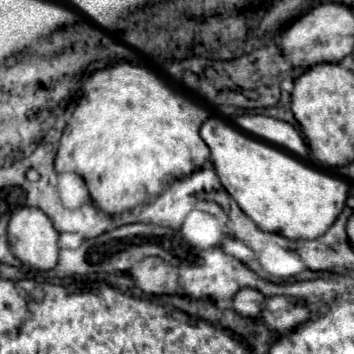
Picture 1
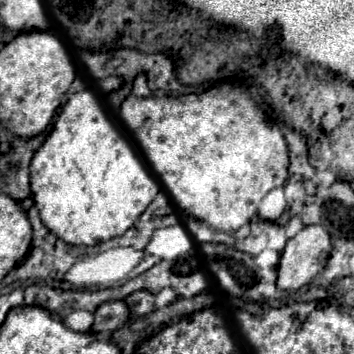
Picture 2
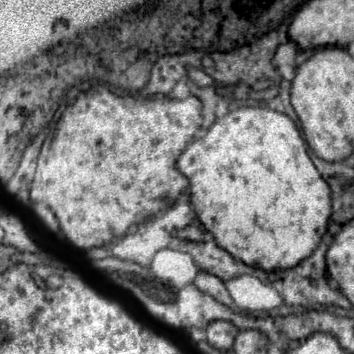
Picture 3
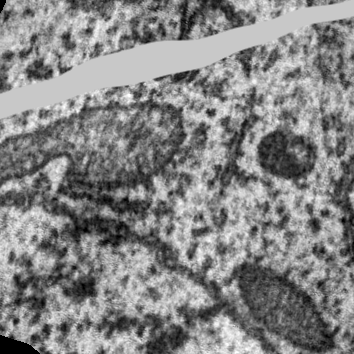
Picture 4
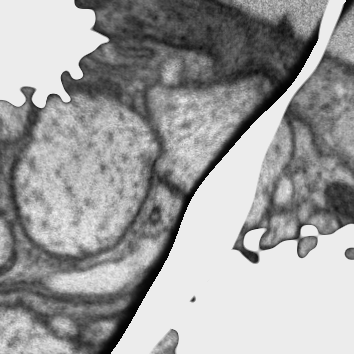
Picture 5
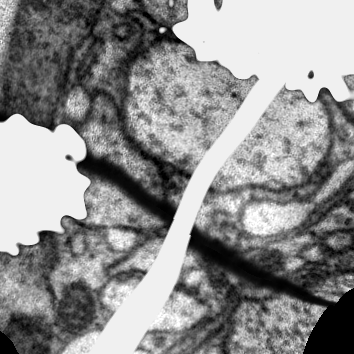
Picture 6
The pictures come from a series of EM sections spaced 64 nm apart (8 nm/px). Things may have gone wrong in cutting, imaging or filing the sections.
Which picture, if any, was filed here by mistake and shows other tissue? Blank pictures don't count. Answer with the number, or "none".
4

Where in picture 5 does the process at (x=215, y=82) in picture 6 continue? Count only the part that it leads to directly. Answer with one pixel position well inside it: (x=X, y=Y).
(x=80, y=189)

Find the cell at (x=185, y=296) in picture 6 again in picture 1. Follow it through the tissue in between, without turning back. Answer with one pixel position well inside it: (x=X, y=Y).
(x=32, y=239)

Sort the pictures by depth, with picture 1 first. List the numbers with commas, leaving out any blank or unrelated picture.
1, 3, 2, 5, 6

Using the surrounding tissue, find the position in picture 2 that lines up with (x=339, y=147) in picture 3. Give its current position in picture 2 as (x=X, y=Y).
(x=19, y=126)

